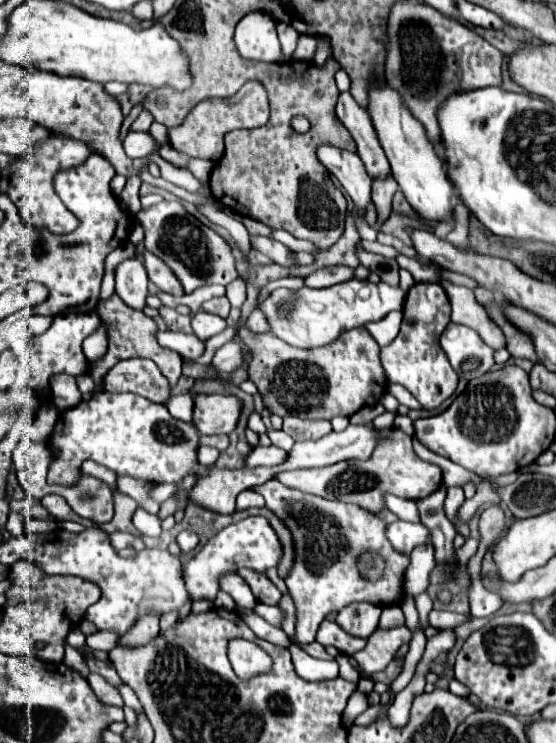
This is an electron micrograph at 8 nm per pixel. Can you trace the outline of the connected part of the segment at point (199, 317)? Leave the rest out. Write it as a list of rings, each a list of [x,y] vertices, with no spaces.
[[[198,311],[192,315],[192,329],[194,329],[194,335],[202,341],[222,333],[226,329],[226,321],[218,315],[212,315],[212,313],[206,313],[206,311]]]

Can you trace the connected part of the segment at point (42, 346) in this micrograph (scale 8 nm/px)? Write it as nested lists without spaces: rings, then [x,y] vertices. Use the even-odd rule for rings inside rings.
[[[68,313],[68,315],[58,315],[52,323],[52,327],[30,339],[28,349],[20,355],[20,369],[18,369],[18,383],[22,381],[48,381],[50,375],[54,373],[72,373],[72,375],[82,375],[88,369],[88,359],[82,353],[82,341],[98,327],[100,319],[96,313]],[[58,365],[62,365],[62,371],[58,371]]]

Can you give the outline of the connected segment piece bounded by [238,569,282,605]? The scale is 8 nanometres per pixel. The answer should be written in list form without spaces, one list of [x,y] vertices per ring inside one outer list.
[[[238,569],[238,575],[250,585],[254,597],[260,601],[260,603],[266,603],[266,605],[278,605],[282,593],[278,591],[278,587],[262,573],[256,573],[252,569]]]

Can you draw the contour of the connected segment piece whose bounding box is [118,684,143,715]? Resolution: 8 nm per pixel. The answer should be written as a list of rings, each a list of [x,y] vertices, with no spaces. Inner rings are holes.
[[[125,684],[120,685],[118,689],[123,697],[124,704],[134,709],[137,715],[140,714],[143,711],[143,707],[134,691]]]

